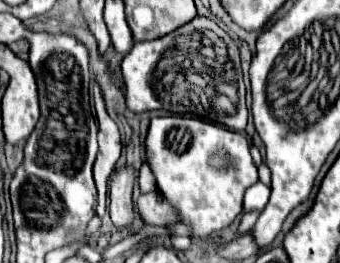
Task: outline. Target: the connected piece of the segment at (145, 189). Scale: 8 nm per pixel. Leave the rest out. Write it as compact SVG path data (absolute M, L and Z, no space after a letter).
M146 161L143 162L139 170L139 187L142 194L154 191L157 187L155 177Z

